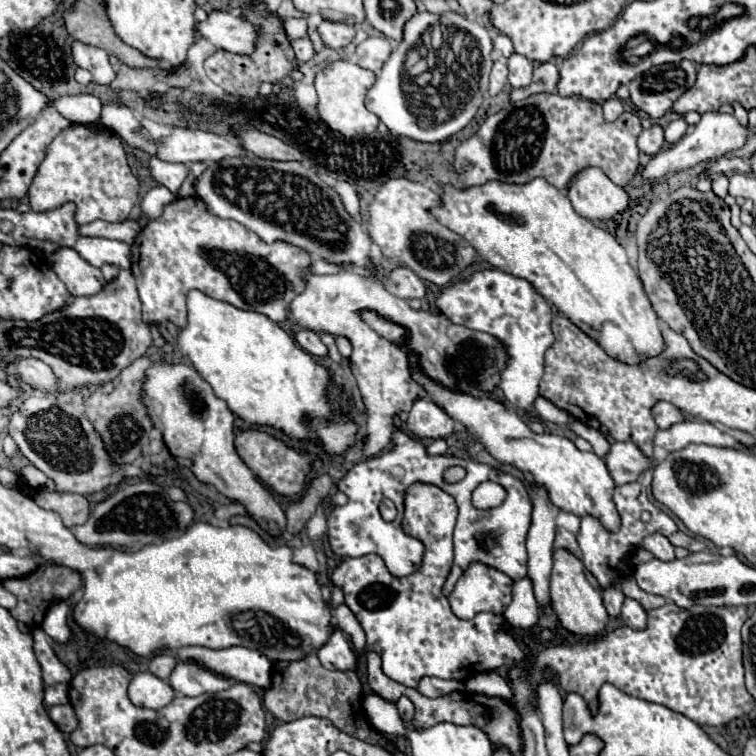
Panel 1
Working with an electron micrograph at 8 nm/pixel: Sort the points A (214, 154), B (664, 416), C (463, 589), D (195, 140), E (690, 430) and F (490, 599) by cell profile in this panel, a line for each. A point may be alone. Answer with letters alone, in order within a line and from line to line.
A D
B
C F
E

